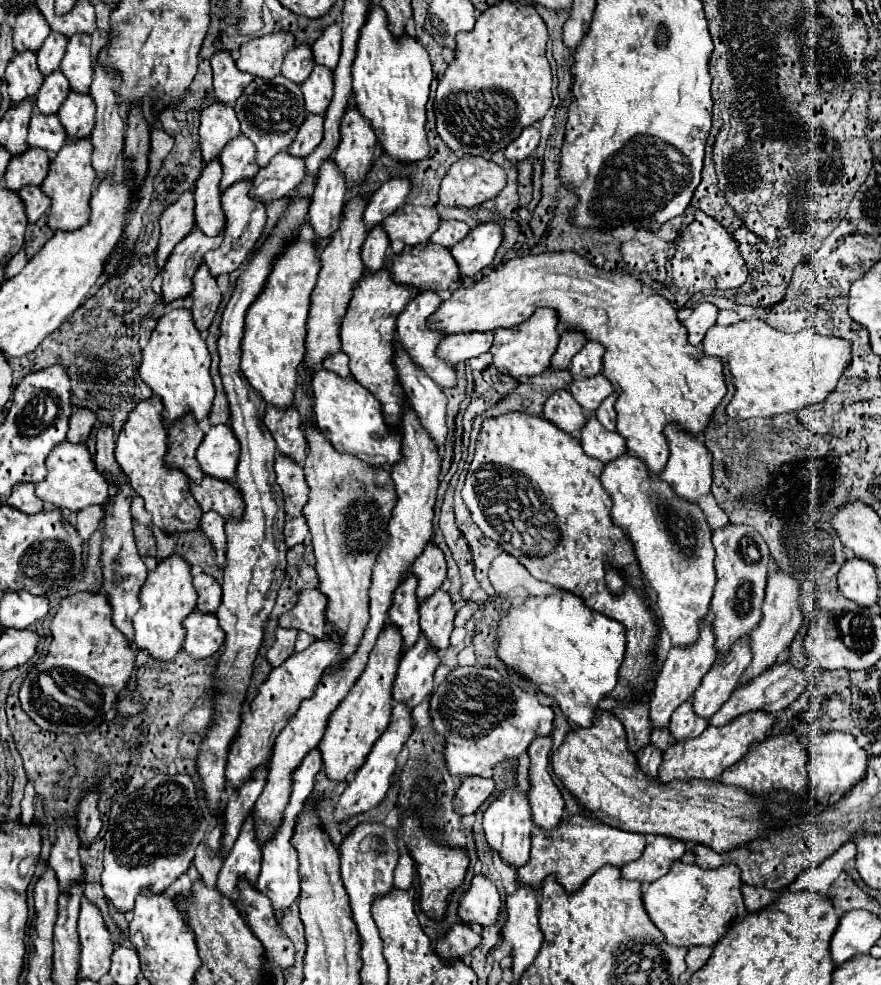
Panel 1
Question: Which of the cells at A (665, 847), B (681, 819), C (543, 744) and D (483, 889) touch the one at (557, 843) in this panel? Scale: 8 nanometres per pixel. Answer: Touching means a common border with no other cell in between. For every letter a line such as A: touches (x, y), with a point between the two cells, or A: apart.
A: touches (637, 858)
B: touches (612, 825)
C: touches (550, 829)
D: apart

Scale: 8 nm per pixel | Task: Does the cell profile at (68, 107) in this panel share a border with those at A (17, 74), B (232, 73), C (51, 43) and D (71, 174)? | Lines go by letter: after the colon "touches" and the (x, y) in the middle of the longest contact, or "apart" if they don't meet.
A: apart
B: apart
C: apart
D: touches (78, 138)

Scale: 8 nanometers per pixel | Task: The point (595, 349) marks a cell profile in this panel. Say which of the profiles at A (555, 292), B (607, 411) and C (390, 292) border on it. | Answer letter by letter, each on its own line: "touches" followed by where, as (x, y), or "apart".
A: touches (603, 354)
B: apart
C: apart

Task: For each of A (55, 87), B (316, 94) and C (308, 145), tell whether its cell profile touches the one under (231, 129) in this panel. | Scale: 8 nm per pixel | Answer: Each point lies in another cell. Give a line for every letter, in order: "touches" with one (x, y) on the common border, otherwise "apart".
A: apart
B: apart
C: apart

